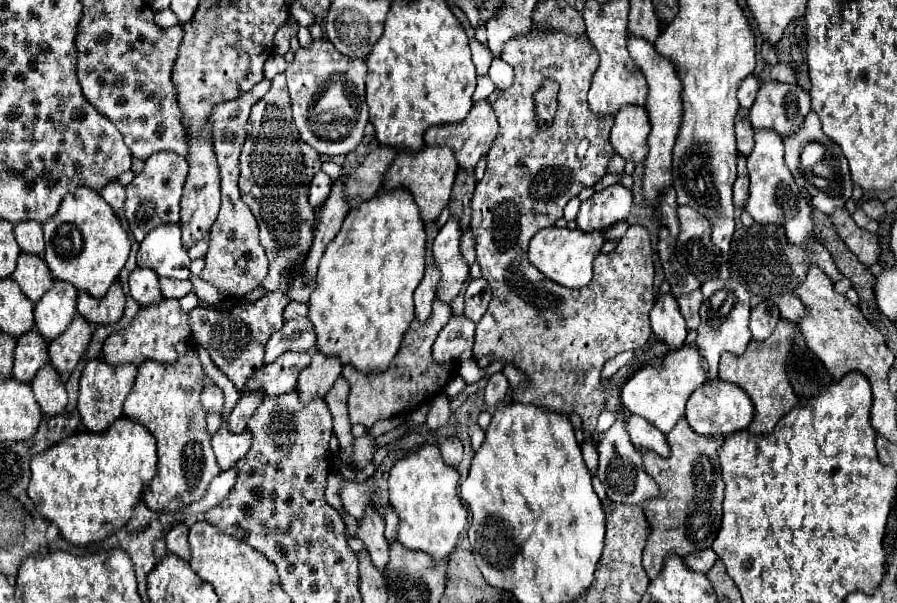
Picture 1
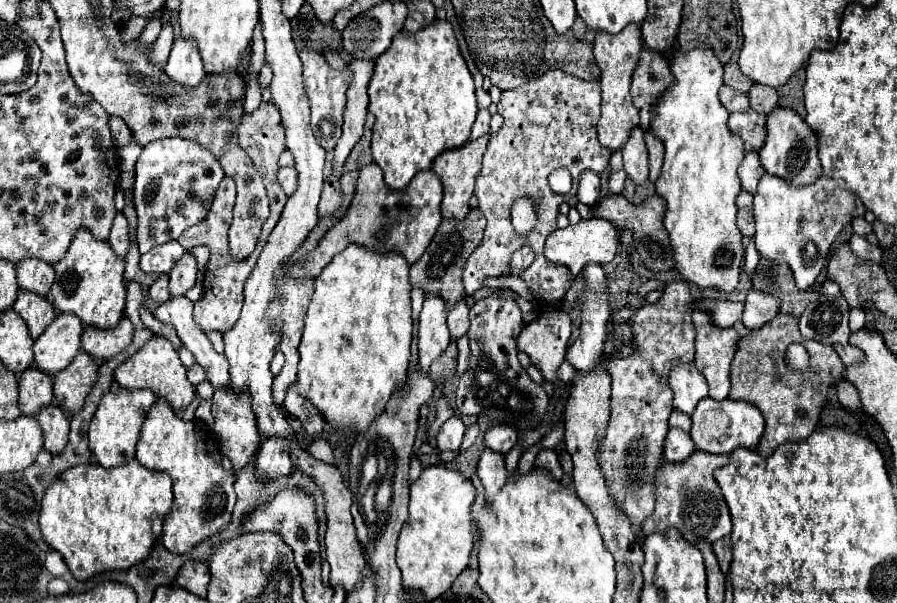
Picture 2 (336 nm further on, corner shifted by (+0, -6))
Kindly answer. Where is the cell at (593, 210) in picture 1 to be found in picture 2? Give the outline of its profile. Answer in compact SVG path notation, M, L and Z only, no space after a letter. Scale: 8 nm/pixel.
M595 172L583 174L577 198L579 198L579 202L583 202L587 206L593 206L601 200L601 182L599 182L599 176Z

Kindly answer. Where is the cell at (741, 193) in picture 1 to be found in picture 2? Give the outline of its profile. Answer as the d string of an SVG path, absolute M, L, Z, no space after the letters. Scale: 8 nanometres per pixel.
M741 192L737 196L737 226L743 236L755 234L755 220L753 220L753 196L749 192Z

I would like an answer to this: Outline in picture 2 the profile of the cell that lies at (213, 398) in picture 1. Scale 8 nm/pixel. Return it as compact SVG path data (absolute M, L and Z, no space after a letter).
M193 364L193 366L187 370L187 376L189 376L189 382L191 382L193 386L199 386L201 382L207 380L207 372L205 372L205 368L201 368L199 364Z

